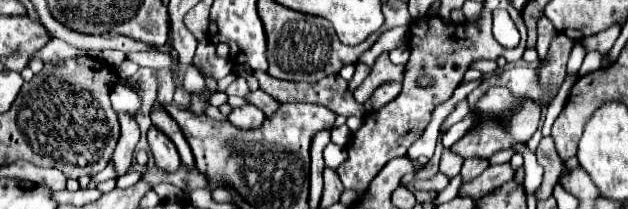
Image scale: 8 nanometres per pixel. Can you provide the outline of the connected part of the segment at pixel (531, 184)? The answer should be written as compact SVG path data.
M516 142L512 148L524 156L524 168L526 168L524 190L534 192L542 184L542 166L536 162L536 154L526 146L526 142Z

